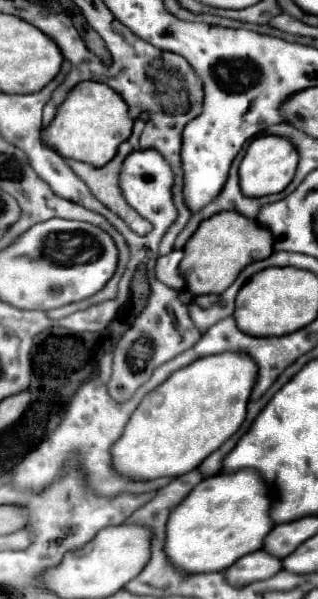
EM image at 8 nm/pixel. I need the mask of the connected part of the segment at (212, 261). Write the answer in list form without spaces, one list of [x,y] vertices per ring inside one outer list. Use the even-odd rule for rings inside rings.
[[[223,211],[199,223],[197,231],[183,247],[179,273],[185,279],[185,289],[193,297],[221,295],[231,285],[231,281],[235,281],[239,269],[243,269],[251,261],[269,257],[271,251],[273,251],[271,233],[267,233],[261,223],[247,221],[237,211]]]

